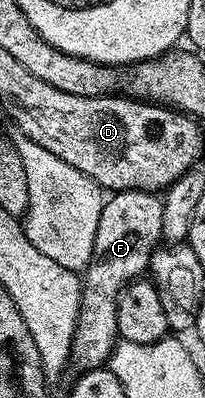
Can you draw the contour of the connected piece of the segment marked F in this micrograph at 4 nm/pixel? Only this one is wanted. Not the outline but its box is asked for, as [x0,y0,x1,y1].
[70,190,164,371]

